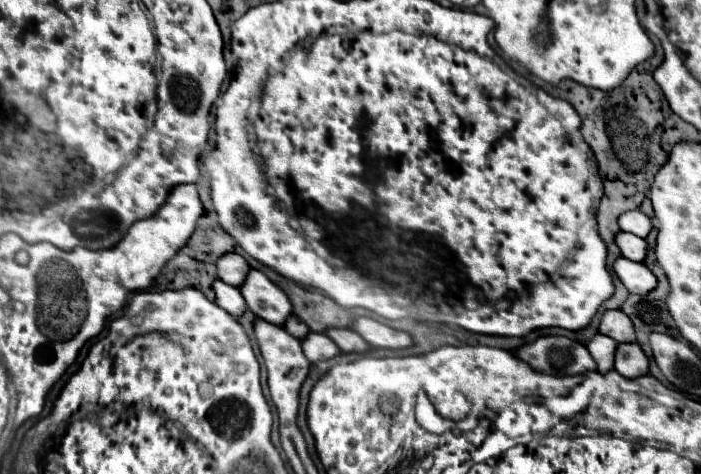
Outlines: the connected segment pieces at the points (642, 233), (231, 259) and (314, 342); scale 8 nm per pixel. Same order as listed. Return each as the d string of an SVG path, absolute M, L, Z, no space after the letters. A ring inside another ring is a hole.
M633 209L633 211L627 211L619 217L619 227L621 227L621 231L629 231L629 233L645 239L653 225L645 213L641 213L639 209Z
M225 253L217 261L217 277L233 287L239 287L245 281L249 269L247 261L237 253Z
M309 333L303 341L301 341L303 353L311 363L323 361L323 359L331 359L335 355L339 355L339 347L325 335L325 333Z

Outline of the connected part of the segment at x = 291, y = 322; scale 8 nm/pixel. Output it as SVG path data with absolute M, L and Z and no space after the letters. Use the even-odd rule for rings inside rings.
M289 315L283 327L285 327L285 331L289 331L297 339L303 339L309 333L309 327L303 321L299 321L299 317L295 317L295 315Z

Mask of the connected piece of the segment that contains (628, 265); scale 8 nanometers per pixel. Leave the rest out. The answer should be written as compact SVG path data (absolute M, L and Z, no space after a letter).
M619 257L613 263L613 271L621 279L621 283L629 289L629 293L647 295L651 289L655 289L655 275L643 263Z

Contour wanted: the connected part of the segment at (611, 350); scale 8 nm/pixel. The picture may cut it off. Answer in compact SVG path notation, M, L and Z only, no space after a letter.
M595 335L593 341L587 343L587 349L591 353L591 357L597 361L599 373L609 373L613 369L613 359L615 359L615 341L611 341L611 337L603 337L603 335Z

